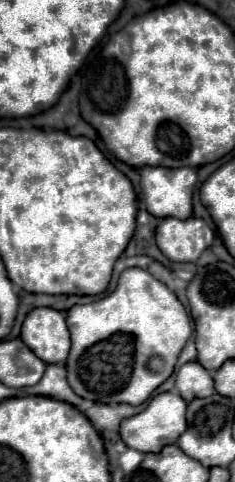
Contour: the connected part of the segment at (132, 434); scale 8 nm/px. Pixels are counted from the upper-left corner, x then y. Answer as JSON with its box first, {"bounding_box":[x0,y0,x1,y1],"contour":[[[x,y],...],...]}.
{"bounding_box":[121,393,187,451],"contour":[[[159,393],[151,399],[151,403],[137,415],[123,419],[121,421],[121,439],[125,441],[127,447],[137,449],[137,451],[159,451],[165,445],[171,445],[179,439],[179,435],[187,429],[187,421],[185,421],[185,399],[177,393]]]}

